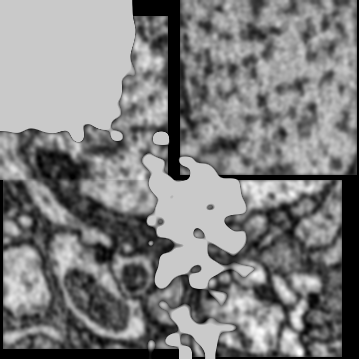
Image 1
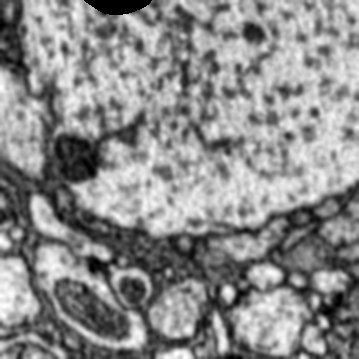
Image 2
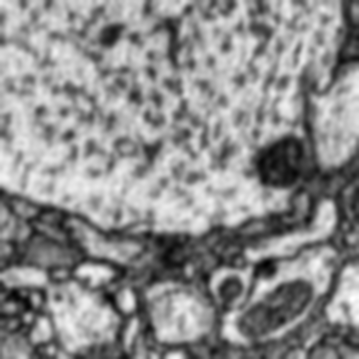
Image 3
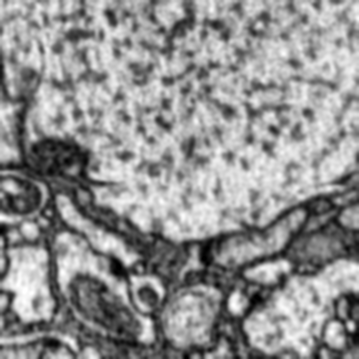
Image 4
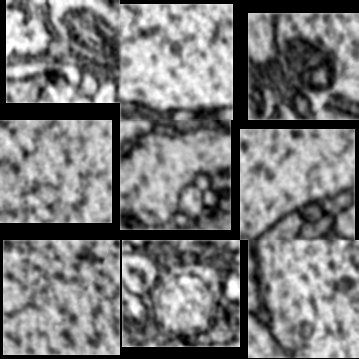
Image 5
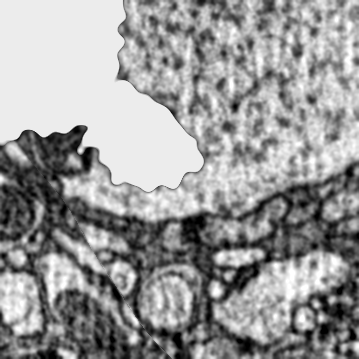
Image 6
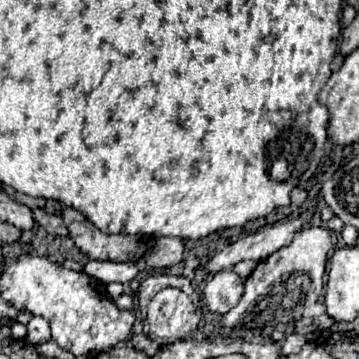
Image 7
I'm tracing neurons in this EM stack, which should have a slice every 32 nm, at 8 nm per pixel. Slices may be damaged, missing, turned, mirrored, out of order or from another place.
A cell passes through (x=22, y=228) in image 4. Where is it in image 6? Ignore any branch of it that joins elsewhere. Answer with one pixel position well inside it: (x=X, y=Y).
(x=18, y=258)

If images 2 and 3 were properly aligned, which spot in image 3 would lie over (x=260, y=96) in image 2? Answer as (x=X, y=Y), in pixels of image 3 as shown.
(x=99, y=96)

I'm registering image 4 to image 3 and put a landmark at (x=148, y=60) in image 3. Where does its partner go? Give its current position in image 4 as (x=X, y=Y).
(x=192, y=58)

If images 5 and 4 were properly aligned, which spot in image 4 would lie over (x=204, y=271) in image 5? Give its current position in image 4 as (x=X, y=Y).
(x=208, y=289)

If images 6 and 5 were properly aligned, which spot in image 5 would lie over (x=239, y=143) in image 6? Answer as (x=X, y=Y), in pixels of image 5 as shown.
(x=255, y=161)

